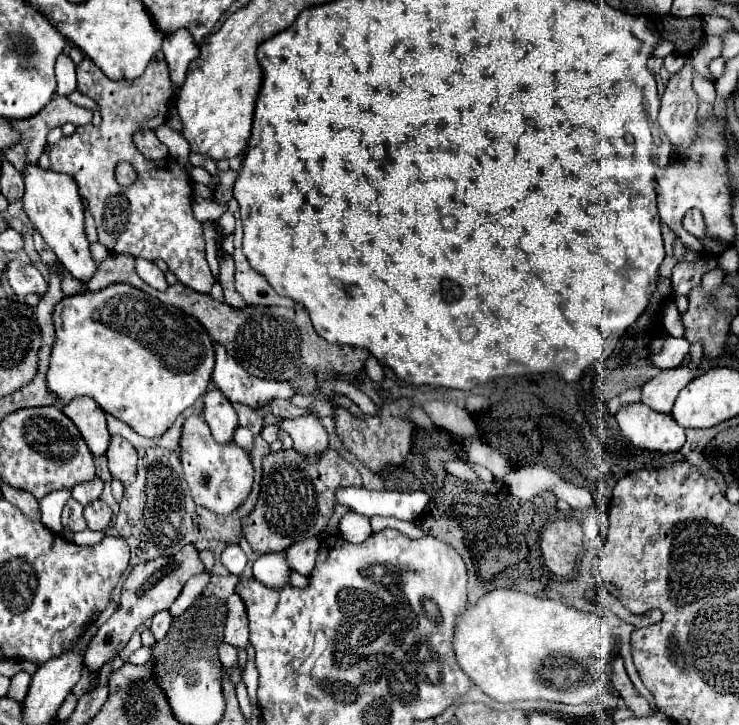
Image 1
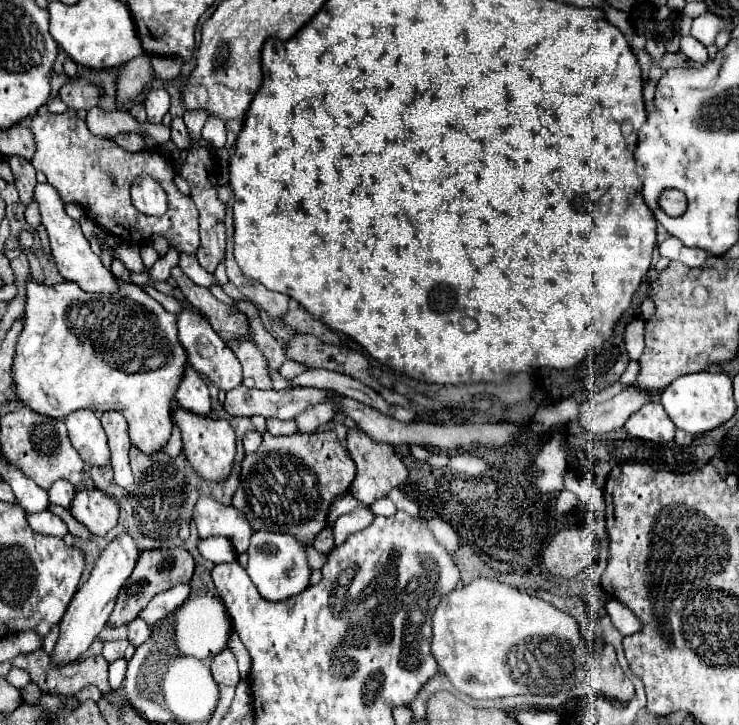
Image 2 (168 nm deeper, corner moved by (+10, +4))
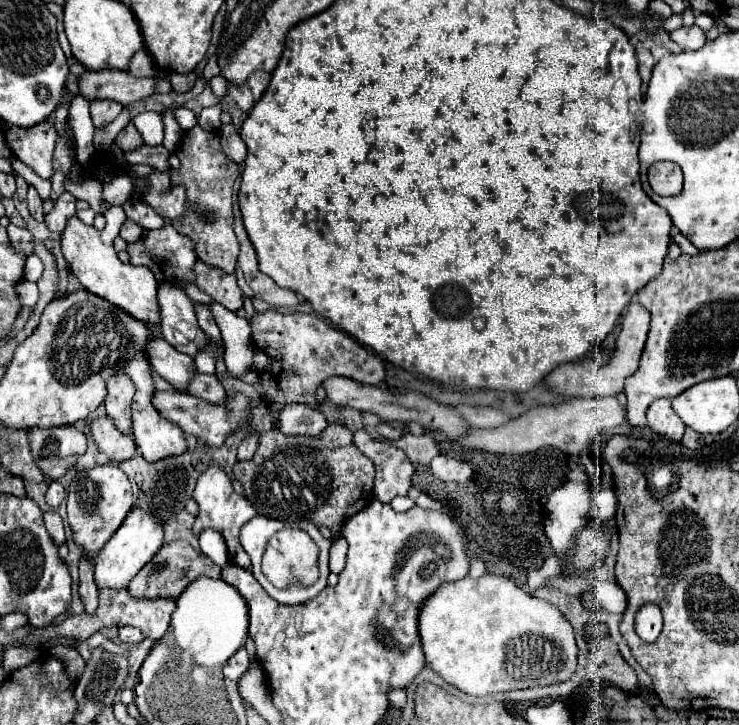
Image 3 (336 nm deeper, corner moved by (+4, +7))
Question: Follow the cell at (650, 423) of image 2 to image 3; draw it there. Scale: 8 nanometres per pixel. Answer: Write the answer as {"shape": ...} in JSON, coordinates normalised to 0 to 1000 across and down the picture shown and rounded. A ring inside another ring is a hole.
{"shape":[[[907,550],[885,553],[874,567],[874,581],[885,597],[890,597],[890,600],[896,600],[912,611],[920,611],[926,592],[928,592],[926,581],[917,578],[917,572],[912,570]]]}

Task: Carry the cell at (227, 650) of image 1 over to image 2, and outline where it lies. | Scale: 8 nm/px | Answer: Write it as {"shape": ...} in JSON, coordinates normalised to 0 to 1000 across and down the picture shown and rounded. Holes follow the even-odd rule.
{"shape":[[[311,897],[298,899],[298,902],[287,910],[287,932],[290,932],[292,943],[322,946],[322,941],[325,941],[322,916],[319,916],[319,905],[317,905]]]}

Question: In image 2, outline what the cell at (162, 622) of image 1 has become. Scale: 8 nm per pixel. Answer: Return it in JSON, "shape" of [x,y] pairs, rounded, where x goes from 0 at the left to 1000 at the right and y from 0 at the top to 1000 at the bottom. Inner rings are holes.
{"shape":[[[184,852],[181,858],[173,861],[173,886],[176,886],[179,891],[187,894],[187,891],[195,888],[200,880],[203,880],[203,866],[198,863],[195,855]]]}

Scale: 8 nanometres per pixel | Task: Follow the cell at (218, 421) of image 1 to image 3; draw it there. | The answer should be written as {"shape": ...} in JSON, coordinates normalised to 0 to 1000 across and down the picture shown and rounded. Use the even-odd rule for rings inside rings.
{"shape":[[[211,465],[200,473],[198,479],[203,501],[208,506],[208,512],[222,520],[238,539],[252,539],[263,514],[265,514],[265,503],[263,495],[252,487],[238,484],[227,470]]]}

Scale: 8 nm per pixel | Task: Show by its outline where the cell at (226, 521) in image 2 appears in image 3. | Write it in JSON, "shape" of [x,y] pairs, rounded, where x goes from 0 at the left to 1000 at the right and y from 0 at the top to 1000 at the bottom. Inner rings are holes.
{"shape":[[[281,644],[268,658],[268,666],[265,666],[265,674],[263,674],[263,688],[271,699],[271,708],[268,708],[265,721],[263,721],[263,738],[268,738],[273,730],[281,730],[281,727],[298,732],[300,741],[306,743],[306,752],[309,752],[311,777],[319,777],[319,779],[336,785],[338,771],[336,771],[336,763],[330,760],[330,754],[325,749],[325,727],[330,721],[336,721],[341,713],[346,713],[346,702],[341,699],[341,694],[336,694],[327,683],[317,680],[309,655],[298,644]]]}

